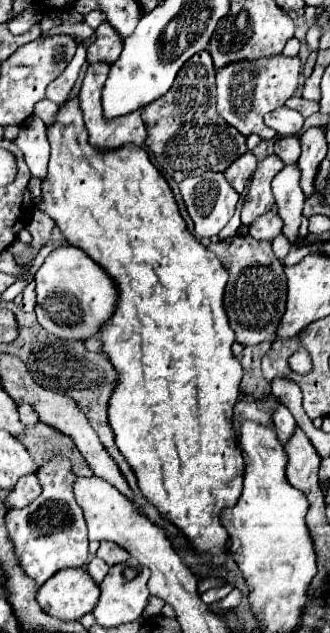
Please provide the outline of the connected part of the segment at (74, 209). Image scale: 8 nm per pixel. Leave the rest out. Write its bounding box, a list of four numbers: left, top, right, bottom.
[35,98,243,564]

